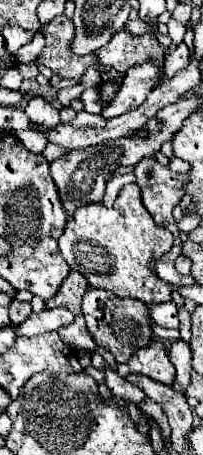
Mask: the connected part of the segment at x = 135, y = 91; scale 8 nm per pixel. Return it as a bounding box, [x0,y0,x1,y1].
[101,62,163,120]

